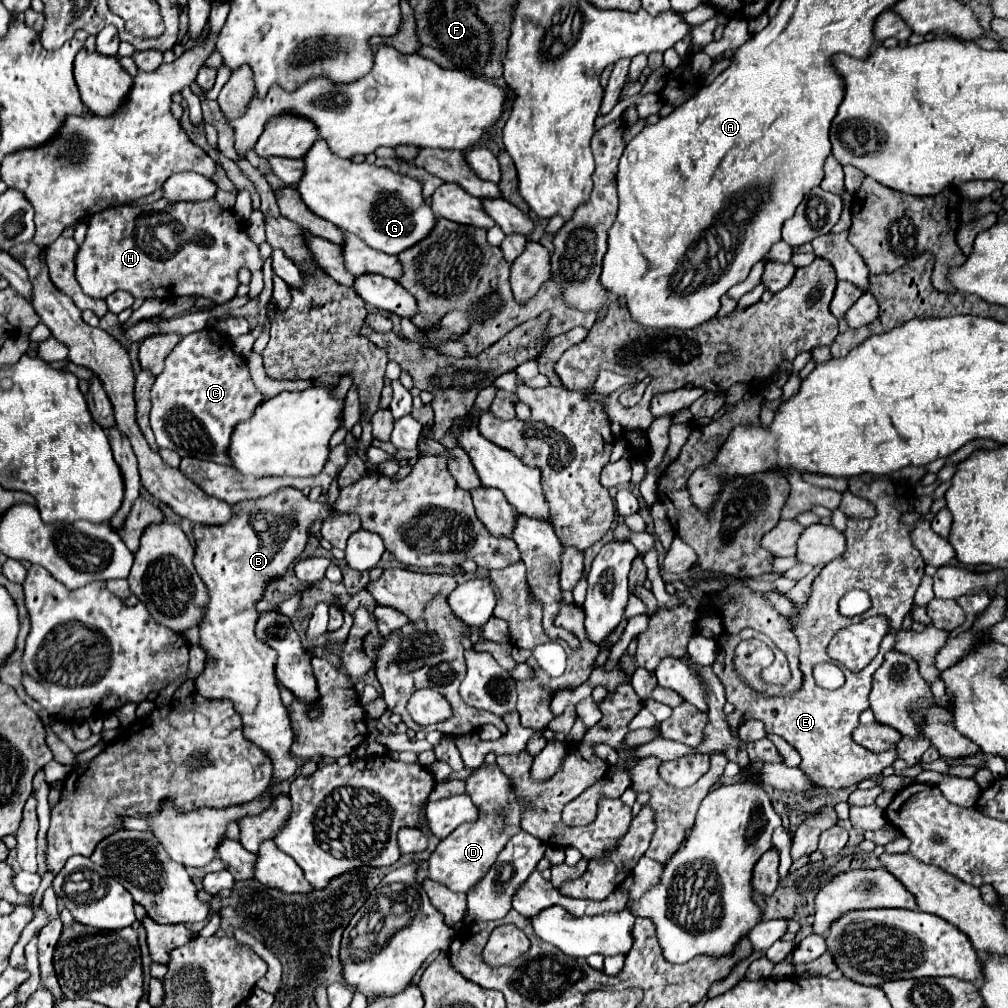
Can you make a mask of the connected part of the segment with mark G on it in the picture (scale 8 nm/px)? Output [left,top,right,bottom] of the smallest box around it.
[298,140,436,254]

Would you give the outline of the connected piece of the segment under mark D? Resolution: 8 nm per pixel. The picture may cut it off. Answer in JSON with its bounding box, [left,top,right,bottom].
[430,764,530,892]

